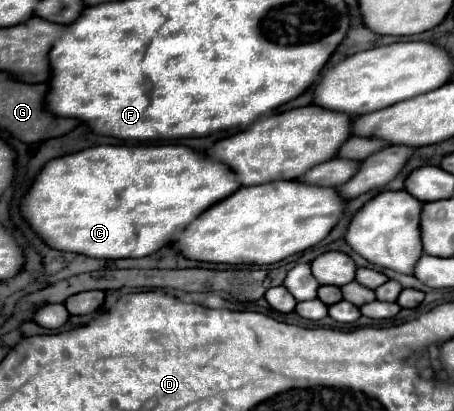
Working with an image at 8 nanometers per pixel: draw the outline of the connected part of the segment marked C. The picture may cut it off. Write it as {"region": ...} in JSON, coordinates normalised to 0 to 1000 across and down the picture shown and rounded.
{"region":[[[264,350],[264,355],[203,355],[163,375],[145,375],[132,384],[115,384],[106,389],[93,414],[84,418],[84,428],[75,433],[70,453],[62,457],[62,467],[53,472],[48,491],[44,491],[44,526],[66,545],[66,555],[119,608],[145,608],[145,613],[163,613],[163,618],[185,618],[198,628],[233,628],[233,633],[256,633],[256,628],[313,628],[326,623],[344,608],[352,608],[357,599],[374,594],[396,564],[405,564],[405,555],[432,530],[441,526],[441,516],[449,516],[454,506],[463,506],[467,496],[502,482],[511,467],[520,467],[520,457],[529,457],[529,448],[520,443],[520,433],[511,428],[511,418],[502,418],[502,409],[493,409],[493,399],[476,399],[467,389],[458,389],[449,375],[427,370],[414,355],[392,355],[392,350]]]}

